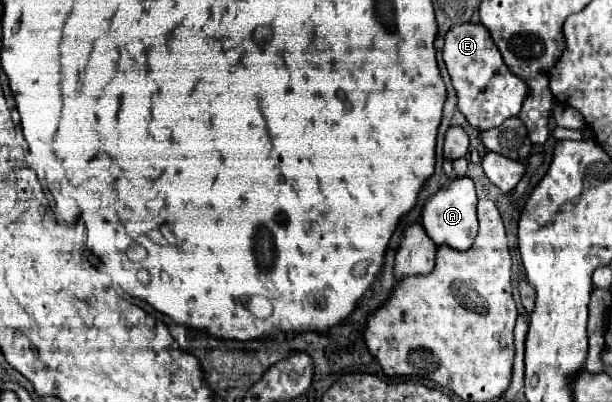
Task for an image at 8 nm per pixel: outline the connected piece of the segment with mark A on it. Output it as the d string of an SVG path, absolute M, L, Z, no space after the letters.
M456 177L448 183L442 191L436 191L430 195L422 209L422 225L428 233L428 237L436 245L450 245L458 251L470 249L474 243L476 231L478 231L478 219L476 219L476 189L470 177Z

